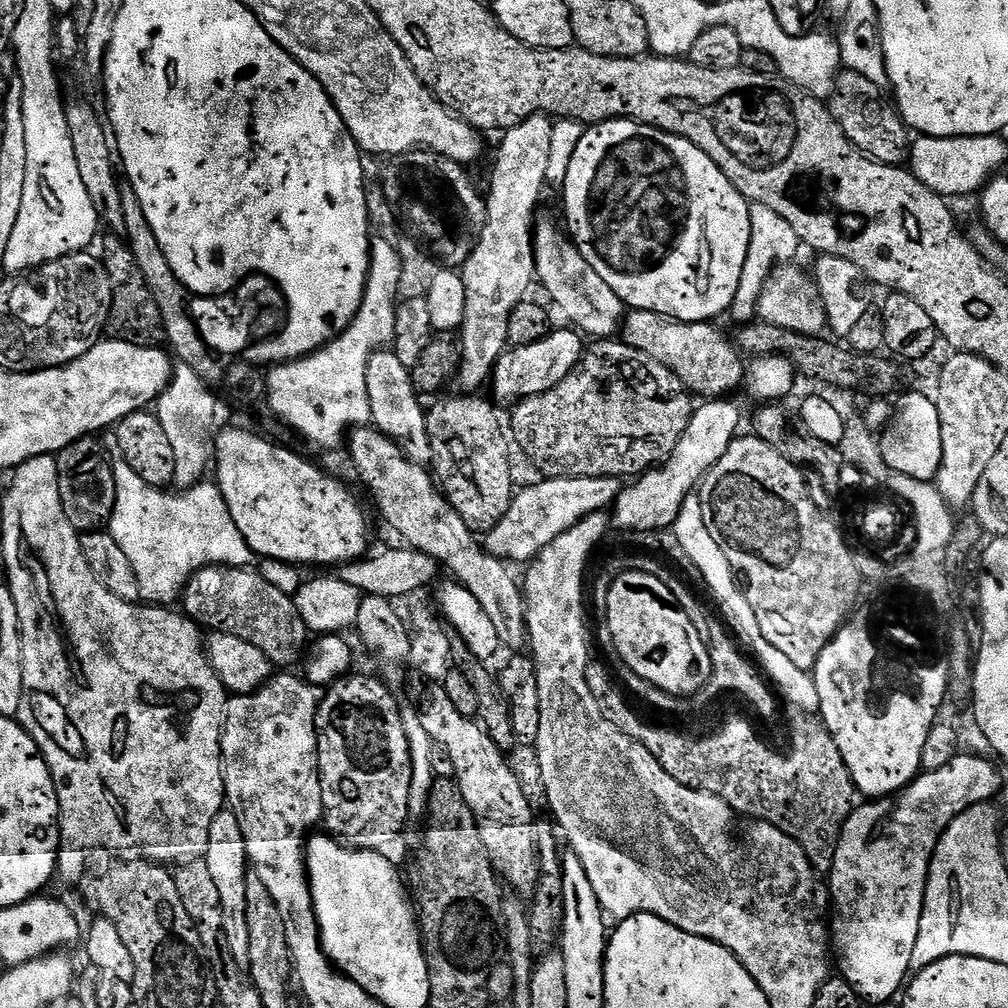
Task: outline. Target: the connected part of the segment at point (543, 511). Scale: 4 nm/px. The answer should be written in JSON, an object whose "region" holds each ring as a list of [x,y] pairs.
{"region":[[[556,476],[545,477],[513,495],[506,514],[482,538],[482,547],[492,557],[510,564],[531,563],[542,549],[558,538],[570,526],[590,513],[611,507],[624,487],[617,476]]]}

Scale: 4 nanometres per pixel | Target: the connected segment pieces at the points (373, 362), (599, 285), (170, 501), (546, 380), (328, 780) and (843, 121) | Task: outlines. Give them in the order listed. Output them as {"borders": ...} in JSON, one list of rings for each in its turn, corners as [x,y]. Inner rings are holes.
{"borders":[[[[379,350],[372,353],[366,362],[366,389],[374,428],[391,439],[407,460],[413,464],[427,465],[432,459],[432,447],[428,437],[426,408],[420,405],[422,400],[412,385],[411,371],[402,366],[394,351]]],[[[537,223],[534,228],[534,251],[536,253],[536,275],[535,279],[544,283],[544,288],[548,291],[548,296],[554,303],[560,307],[560,312],[565,316],[567,323],[573,329],[579,330],[585,337],[596,336],[592,338],[612,338],[617,335],[618,329],[621,327],[622,321],[626,315],[626,305],[618,298],[618,294],[614,294],[614,290],[610,290],[610,286],[606,286],[606,282],[602,282],[602,278],[598,278],[598,274],[594,274],[594,266],[590,266],[590,262],[586,262],[586,258],[582,258],[582,254],[572,243],[571,239],[563,231],[559,232],[552,224]]],[[[119,458],[112,460],[112,473],[116,483],[116,505],[106,528],[112,533],[114,542],[122,546],[122,554],[126,554],[130,566],[134,566],[140,595],[149,605],[168,606],[171,605],[171,600],[179,601],[189,578],[204,568],[252,568],[254,562],[257,563],[256,553],[248,545],[246,538],[242,538],[234,518],[230,518],[230,510],[215,483],[201,482],[177,492],[151,488],[149,484],[142,482],[142,478],[138,478],[138,474],[134,474],[134,470],[130,470],[125,460]]],[[[564,326],[561,332],[549,331],[548,335],[530,346],[509,347],[498,358],[496,367],[492,369],[490,389],[492,388],[493,394],[502,403],[508,404],[507,406],[549,392],[574,370],[574,366],[586,351],[586,344],[583,342],[585,343],[579,331]]],[[[349,674],[329,684],[316,706],[316,737],[318,738],[318,766],[322,782],[322,824],[333,837],[353,848],[387,849],[387,844],[410,820],[408,802],[412,759],[404,733],[401,709],[396,709],[389,689],[381,679]]],[[[844,70],[836,77],[836,85],[826,106],[834,122],[842,126],[842,134],[855,146],[856,151],[863,152],[879,164],[900,166],[910,156],[910,129],[897,112],[895,103],[889,97],[887,100],[884,95],[885,89],[879,88],[861,74]]]]}

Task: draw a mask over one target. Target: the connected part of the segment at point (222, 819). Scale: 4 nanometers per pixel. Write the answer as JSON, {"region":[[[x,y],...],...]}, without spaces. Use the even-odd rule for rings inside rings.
{"region":[[[231,810],[219,812],[214,822],[210,822],[210,838],[202,859],[210,870],[210,878],[214,878],[218,898],[222,898],[222,930],[226,930],[226,942],[237,963],[247,965],[250,934],[246,930],[246,878],[250,875],[250,865],[242,826],[238,826],[238,818]]]}

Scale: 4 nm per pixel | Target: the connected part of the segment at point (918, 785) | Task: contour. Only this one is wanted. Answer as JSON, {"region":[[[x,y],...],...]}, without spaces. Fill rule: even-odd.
{"region":[[[958,754],[949,764],[942,766],[942,770],[921,771],[911,784],[895,796],[861,803],[844,824],[830,873],[834,920],[836,916],[836,928],[834,924],[830,932],[830,944],[834,949],[835,963],[836,960],[840,963],[839,975],[860,995],[861,1001],[873,1000],[876,1004],[884,1004],[896,991],[899,993],[905,987],[913,971],[914,942],[918,942],[932,855],[940,836],[948,829],[950,822],[958,818],[958,814],[973,808],[975,804],[987,804],[999,797],[1002,791],[1000,772],[991,762],[988,758]]]}

